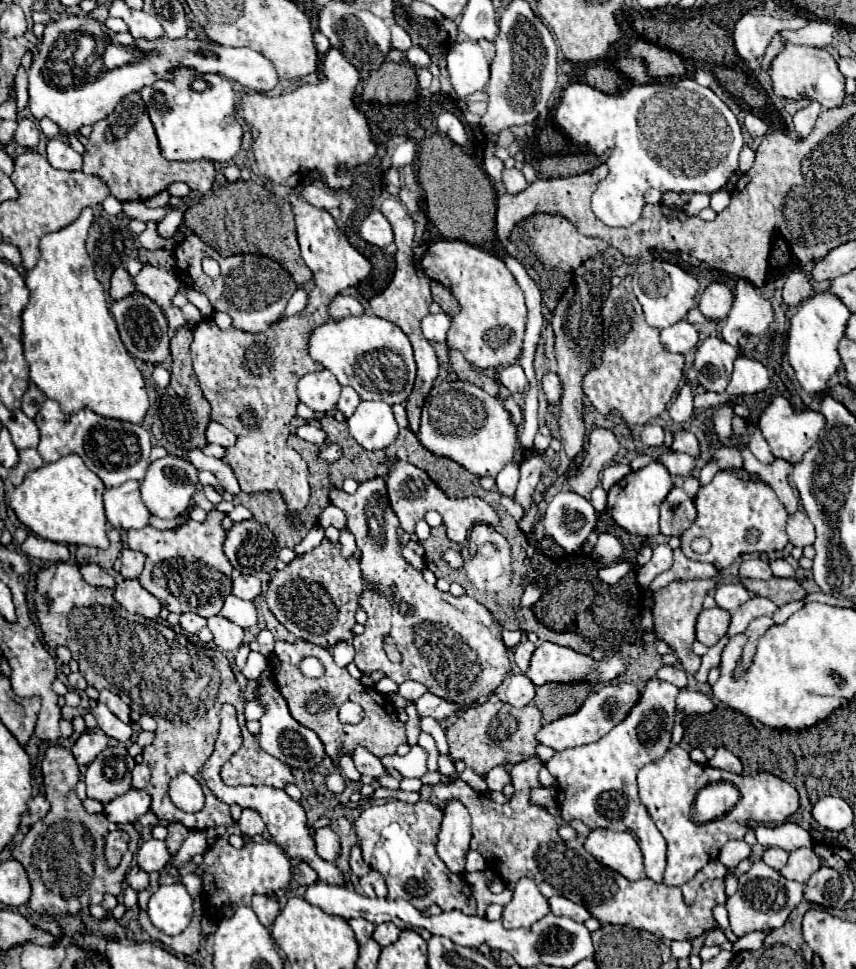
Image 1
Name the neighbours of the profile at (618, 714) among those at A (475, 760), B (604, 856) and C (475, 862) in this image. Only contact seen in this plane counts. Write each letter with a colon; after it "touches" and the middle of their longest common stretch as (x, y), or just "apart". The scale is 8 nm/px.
A: touches (537, 732)
B: apart
C: apart

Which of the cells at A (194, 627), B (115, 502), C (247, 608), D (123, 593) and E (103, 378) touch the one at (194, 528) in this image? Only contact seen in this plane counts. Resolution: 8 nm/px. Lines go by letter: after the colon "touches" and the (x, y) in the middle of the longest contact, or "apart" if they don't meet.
A: touches (196, 614)
B: touches (137, 528)
C: touches (223, 602)
D: touches (149, 592)
E: apart

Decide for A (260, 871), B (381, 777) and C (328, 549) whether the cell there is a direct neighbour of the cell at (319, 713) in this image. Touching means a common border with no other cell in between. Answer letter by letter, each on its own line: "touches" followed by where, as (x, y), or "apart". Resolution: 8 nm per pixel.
A: apart
B: touches (366, 750)
C: touches (313, 644)

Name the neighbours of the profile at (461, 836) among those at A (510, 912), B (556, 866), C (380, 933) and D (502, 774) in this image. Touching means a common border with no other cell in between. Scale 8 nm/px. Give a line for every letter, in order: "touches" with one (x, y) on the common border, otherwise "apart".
A: apart
B: touches (468, 814)
C: apart
D: apart

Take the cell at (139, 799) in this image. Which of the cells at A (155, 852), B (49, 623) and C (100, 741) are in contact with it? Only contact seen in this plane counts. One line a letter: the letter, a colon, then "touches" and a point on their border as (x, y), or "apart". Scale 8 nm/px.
A: apart
B: touches (150, 798)
C: apart

